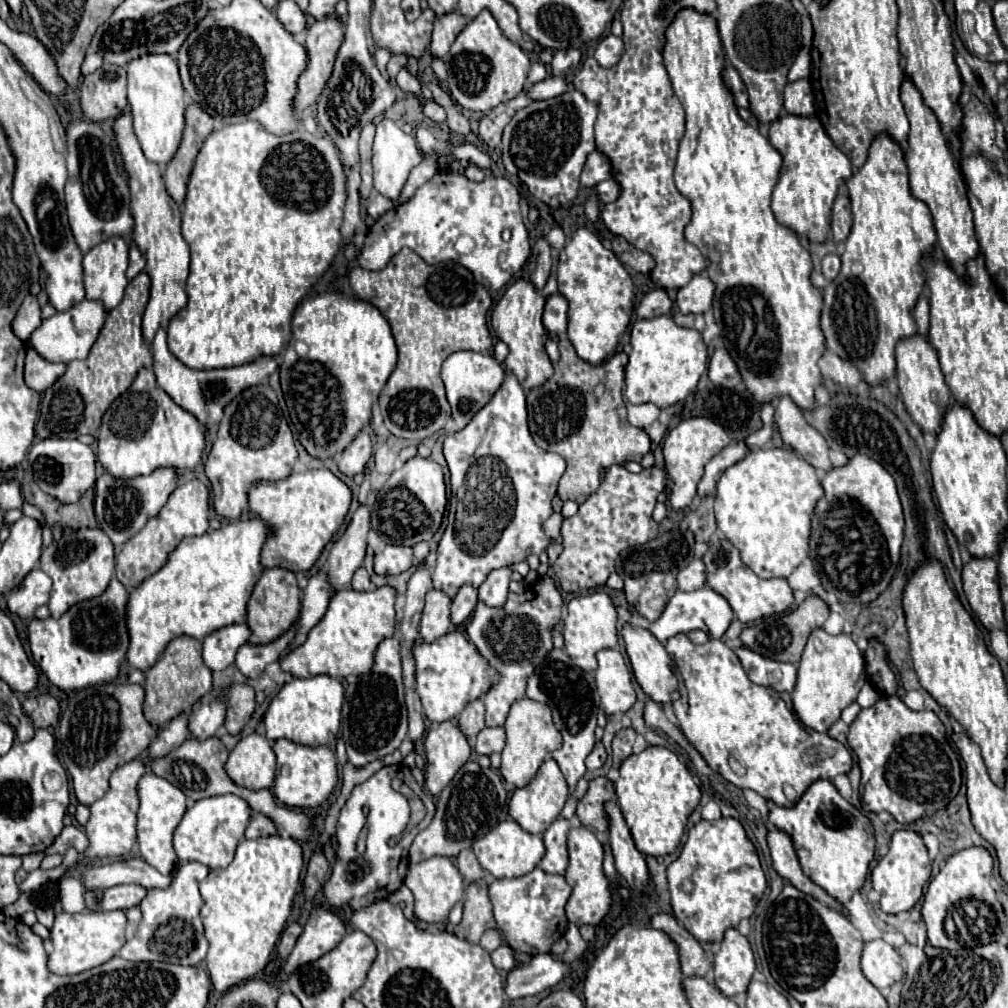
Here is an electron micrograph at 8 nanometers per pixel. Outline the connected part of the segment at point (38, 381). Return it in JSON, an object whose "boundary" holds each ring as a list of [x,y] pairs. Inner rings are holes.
{"boundary":[[[28,345],[28,353],[26,353],[26,367],[24,367],[24,379],[26,385],[38,393],[46,391],[62,373],[64,373],[66,365],[64,363],[52,363],[46,361],[42,355],[36,353],[36,349],[32,345]]]}

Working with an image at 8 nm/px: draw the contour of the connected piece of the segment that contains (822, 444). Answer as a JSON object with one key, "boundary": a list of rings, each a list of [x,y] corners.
{"boundary":[[[780,397],[776,403],[774,423],[782,435],[784,445],[800,453],[812,467],[828,471],[832,467],[828,459],[826,439],[812,427],[802,415],[802,409],[790,401],[790,397]]]}

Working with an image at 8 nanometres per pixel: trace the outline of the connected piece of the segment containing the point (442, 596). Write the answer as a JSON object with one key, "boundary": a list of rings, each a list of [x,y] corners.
{"boundary":[[[430,589],[426,593],[426,607],[422,613],[420,635],[426,641],[436,641],[450,627],[450,597],[440,589]]]}

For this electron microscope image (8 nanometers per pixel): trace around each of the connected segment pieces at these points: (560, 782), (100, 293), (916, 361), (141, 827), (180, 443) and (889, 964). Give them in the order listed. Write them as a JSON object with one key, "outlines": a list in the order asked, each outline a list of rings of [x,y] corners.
{"outlines":[[[[548,757],[548,759],[540,765],[536,777],[534,777],[526,787],[520,787],[520,789],[516,789],[516,791],[512,793],[510,803],[508,803],[508,815],[510,815],[524,831],[528,831],[528,833],[532,833],[532,835],[542,835],[542,833],[550,827],[550,823],[560,815],[566,799],[568,799],[568,785],[566,785],[566,781],[564,781],[564,777],[562,777],[562,773],[560,773],[560,769],[558,769],[558,763]]],[[[110,237],[84,255],[84,285],[88,299],[100,299],[106,311],[114,309],[128,285],[128,245],[122,237]]],[[[920,333],[898,341],[898,345],[896,345],[896,379],[900,385],[904,405],[906,405],[908,413],[912,415],[912,419],[918,423],[920,429],[936,435],[938,433],[938,417],[942,417],[942,413],[946,411],[946,405],[950,405],[952,395],[944,381],[936,349]]],[[[144,775],[138,783],[138,795],[140,795],[140,809],[138,809],[138,847],[140,855],[146,863],[156,867],[162,875],[170,875],[178,867],[178,857],[172,847],[172,835],[178,823],[182,821],[188,801],[186,795],[174,787],[170,781],[162,777]]],[[[150,369],[138,371],[132,387],[106,411],[98,431],[98,461],[110,475],[122,479],[148,475],[158,467],[174,467],[182,475],[200,463],[204,447],[202,423],[156,385]]],[[[882,939],[868,941],[862,951],[862,973],[874,987],[890,987],[904,977],[902,957]]]]}

